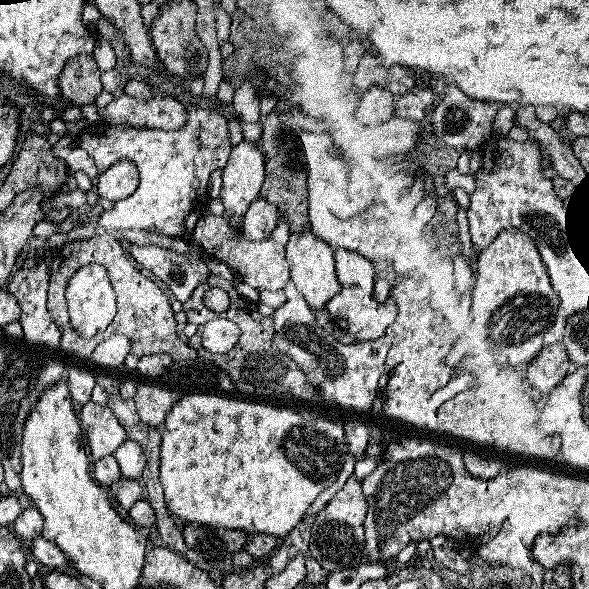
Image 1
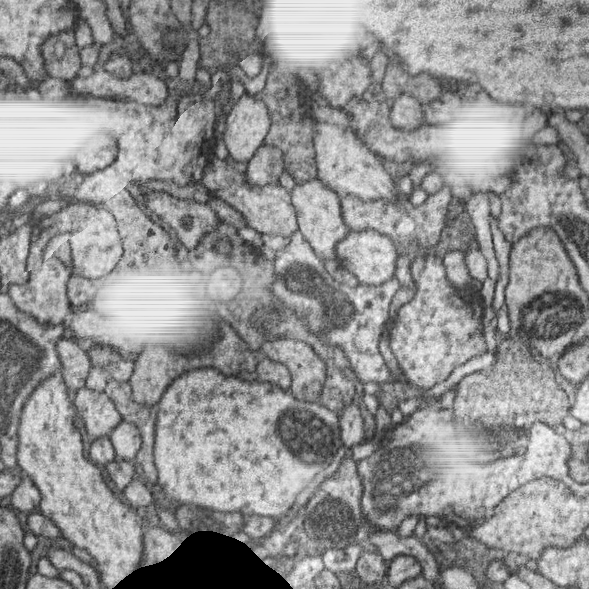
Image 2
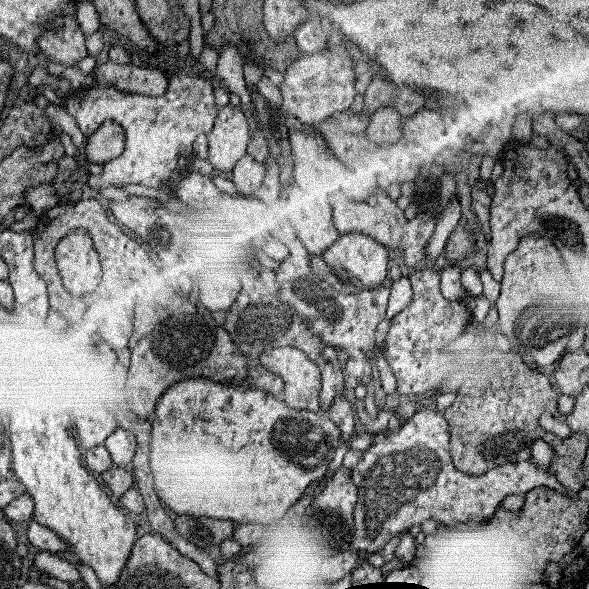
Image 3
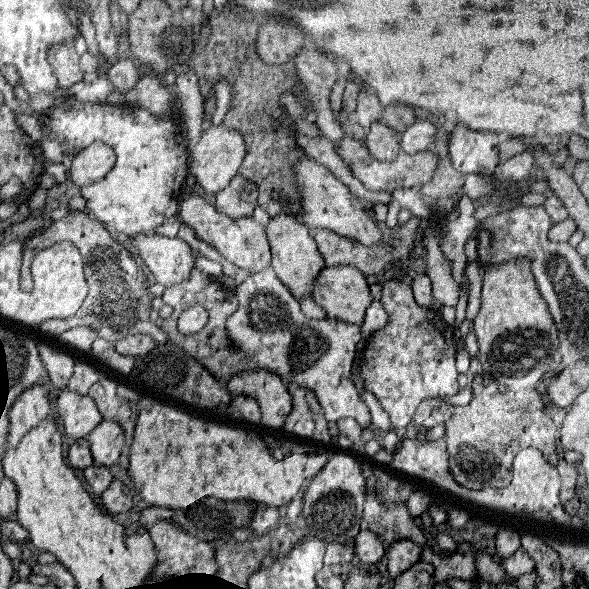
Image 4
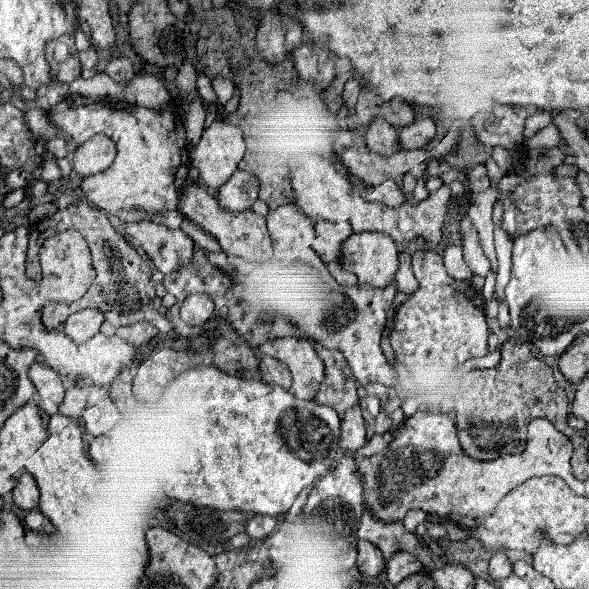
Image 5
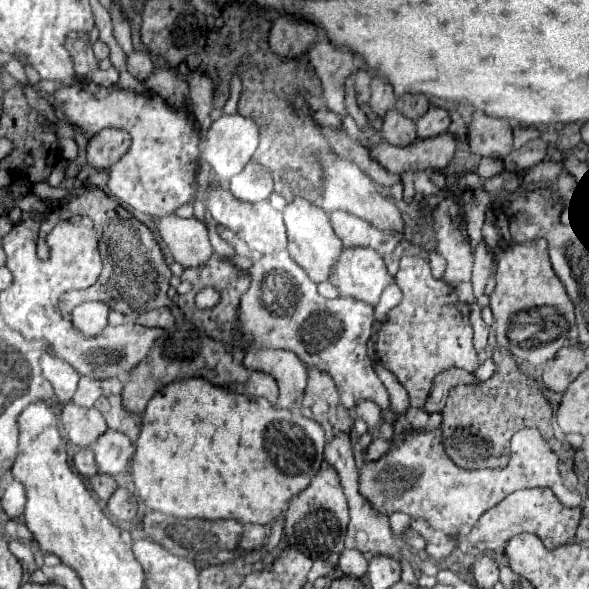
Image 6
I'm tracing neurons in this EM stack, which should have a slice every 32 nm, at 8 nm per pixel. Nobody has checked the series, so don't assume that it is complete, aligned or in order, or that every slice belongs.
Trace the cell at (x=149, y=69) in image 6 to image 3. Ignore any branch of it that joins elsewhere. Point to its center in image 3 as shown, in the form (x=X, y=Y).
(x=118, y=54)

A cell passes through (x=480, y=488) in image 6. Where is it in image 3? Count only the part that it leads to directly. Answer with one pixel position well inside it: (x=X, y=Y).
(x=408, y=476)

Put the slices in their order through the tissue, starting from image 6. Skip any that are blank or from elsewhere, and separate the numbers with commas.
6, 4, 5, 2, 1, 3

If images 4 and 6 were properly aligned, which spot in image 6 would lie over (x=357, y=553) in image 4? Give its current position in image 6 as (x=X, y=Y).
(x=342, y=570)

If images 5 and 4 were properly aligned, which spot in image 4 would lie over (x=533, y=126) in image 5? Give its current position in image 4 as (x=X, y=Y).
(x=505, y=152)

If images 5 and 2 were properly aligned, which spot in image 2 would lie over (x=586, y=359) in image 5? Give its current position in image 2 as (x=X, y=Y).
(x=585, y=360)

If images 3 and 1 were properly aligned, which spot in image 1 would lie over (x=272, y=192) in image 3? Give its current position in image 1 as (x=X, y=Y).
(x=284, y=230)

